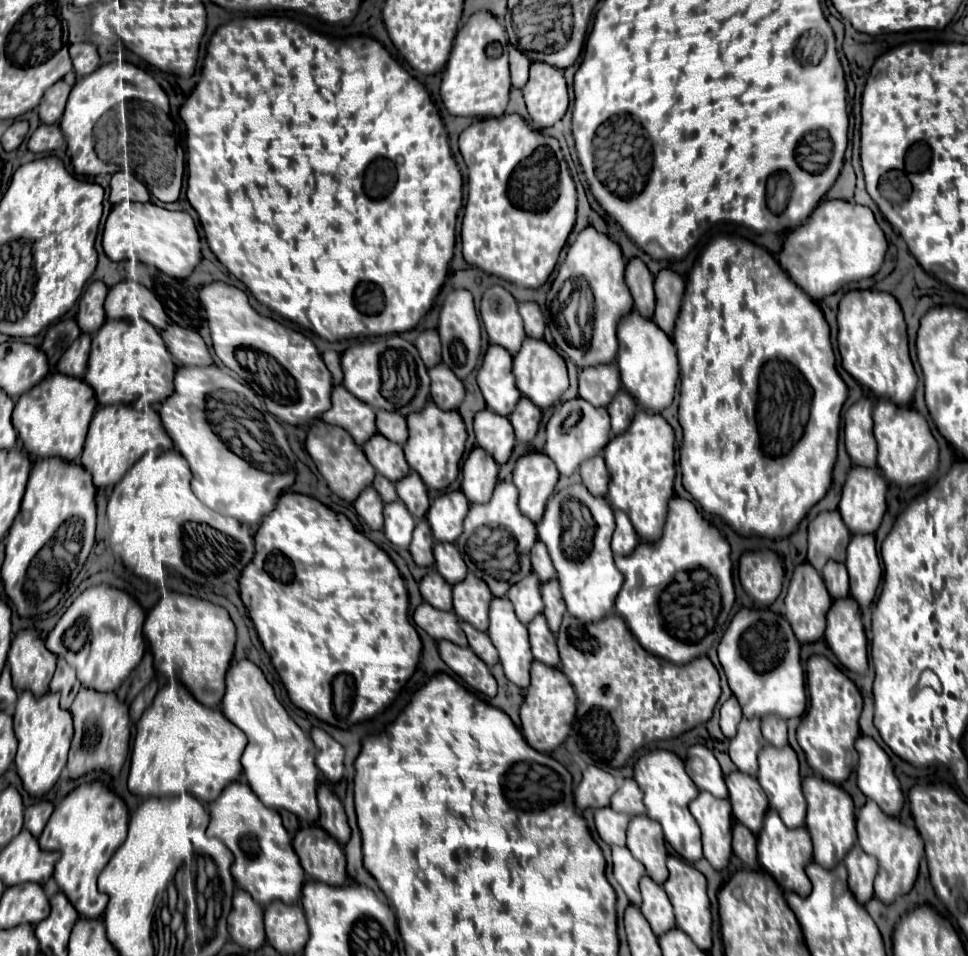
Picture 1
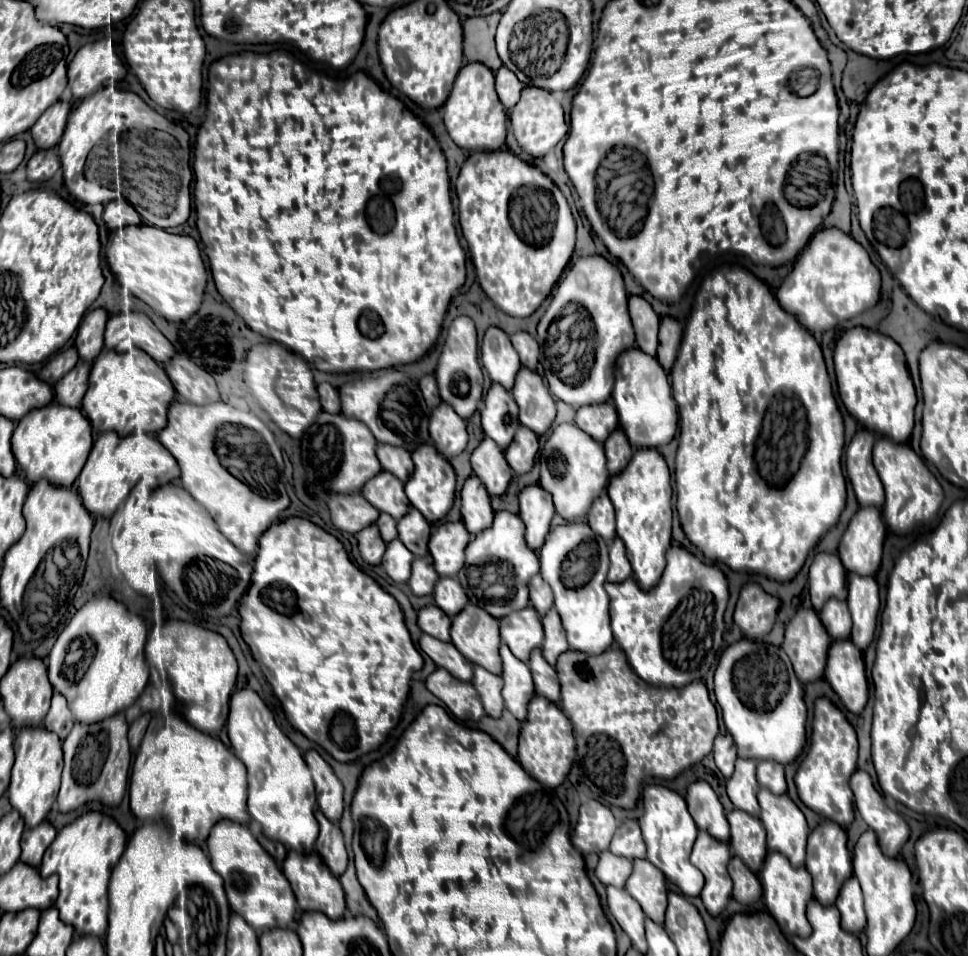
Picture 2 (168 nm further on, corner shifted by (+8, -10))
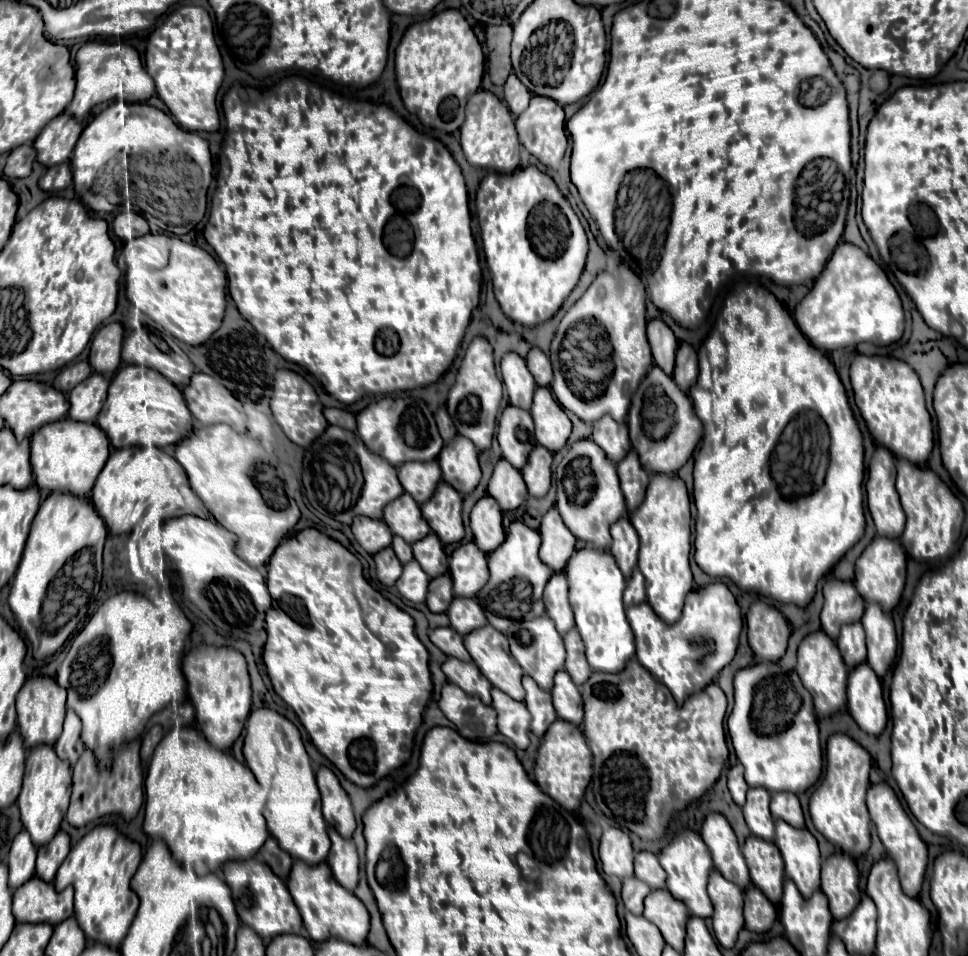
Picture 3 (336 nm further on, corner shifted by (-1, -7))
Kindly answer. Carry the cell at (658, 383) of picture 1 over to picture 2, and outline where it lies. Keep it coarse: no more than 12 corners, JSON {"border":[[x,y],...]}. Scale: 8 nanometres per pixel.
{"border":[[643,351],[619,359],[613,403],[633,449],[679,425],[669,375]]}

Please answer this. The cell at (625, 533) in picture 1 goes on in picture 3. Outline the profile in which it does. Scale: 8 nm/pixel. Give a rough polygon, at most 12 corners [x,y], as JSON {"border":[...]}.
{"border":[[638,568],[626,580],[624,604],[646,600],[644,576]]}

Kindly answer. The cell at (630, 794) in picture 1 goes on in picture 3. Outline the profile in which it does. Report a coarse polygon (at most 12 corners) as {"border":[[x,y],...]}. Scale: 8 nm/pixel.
{"border":[[638,850],[634,872],[650,888],[666,886],[658,856]]}

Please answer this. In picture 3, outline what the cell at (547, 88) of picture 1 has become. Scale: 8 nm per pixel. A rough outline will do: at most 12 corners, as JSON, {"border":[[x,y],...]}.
{"border":[[532,96],[516,118],[522,146],[558,168],[568,142],[564,108]]}

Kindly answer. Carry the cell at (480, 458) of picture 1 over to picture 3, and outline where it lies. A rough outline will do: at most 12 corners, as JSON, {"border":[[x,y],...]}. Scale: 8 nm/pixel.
{"border":[[490,494],[472,506],[470,528],[486,554],[504,542],[502,512]]}

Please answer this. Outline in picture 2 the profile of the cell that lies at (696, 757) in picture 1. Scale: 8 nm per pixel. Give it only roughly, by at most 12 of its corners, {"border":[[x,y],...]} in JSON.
{"border":[[707,781],[687,791],[687,807],[701,831],[729,843],[729,823]]}

